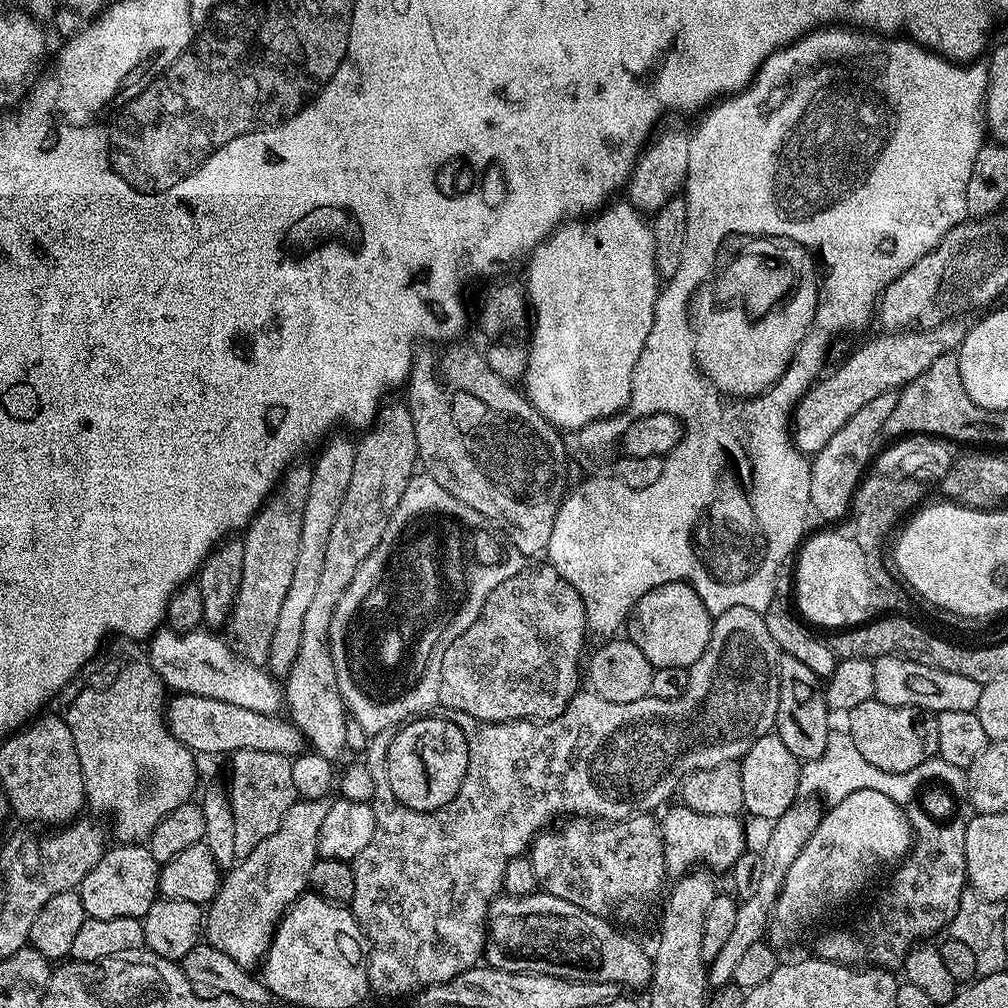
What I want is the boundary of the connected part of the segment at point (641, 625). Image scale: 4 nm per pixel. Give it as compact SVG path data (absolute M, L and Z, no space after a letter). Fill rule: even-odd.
M682 580L666 582L666 586L658 586L636 600L626 621L626 636L638 650L642 650L642 654L646 654L653 669L689 669L702 658L702 650L706 650L710 642L713 619L692 585Z

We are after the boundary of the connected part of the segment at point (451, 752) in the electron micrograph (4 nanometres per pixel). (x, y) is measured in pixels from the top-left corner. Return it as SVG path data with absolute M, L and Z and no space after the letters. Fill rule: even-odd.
M444 716L414 718L396 733L387 748L387 778L394 796L419 812L433 812L457 796L469 765L469 744L464 729Z

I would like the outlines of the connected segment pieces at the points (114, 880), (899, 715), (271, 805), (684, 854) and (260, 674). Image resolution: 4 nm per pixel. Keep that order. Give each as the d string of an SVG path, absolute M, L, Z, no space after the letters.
M143 843L109 847L103 858L86 874L78 889L85 913L91 918L142 918L158 899L160 869Z
M873 698L854 706L854 710L847 713L846 731L854 738L854 746L858 746L866 762L878 766L878 770L905 772L914 770L914 766L926 759L924 740L916 732L914 716L913 709L886 706L886 702Z
M238 750L231 753L230 760L232 781L226 784L226 791L234 810L234 854L243 858L262 842L262 838L270 838L270 834L282 826L286 810L290 810L298 797L290 775L292 761L289 757L270 750Z
M683 806L669 807L660 824L660 833L664 839L664 870L669 877L679 878L697 865L708 870L716 868L731 869L735 860L746 850L744 828L740 816L726 814L698 814Z
M164 626L153 632L147 641L146 659L173 693L189 692L195 696L218 698L258 714L277 715L286 704L281 681L261 665L243 660L231 644L216 636L219 635L208 630L188 630L181 634Z

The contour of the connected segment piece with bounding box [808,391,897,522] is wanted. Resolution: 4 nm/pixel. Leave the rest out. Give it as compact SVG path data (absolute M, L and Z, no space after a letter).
M886 392L878 394L878 398L866 402L842 430L834 433L834 438L822 446L811 457L810 463L810 490L808 491L808 502L813 513L816 512L824 522L839 522L848 515L848 510L852 506L852 496L859 488L862 477L869 471L873 463L872 447L876 444L876 435L879 437L884 428L886 418L890 416L890 410L894 410L894 402L897 393Z

